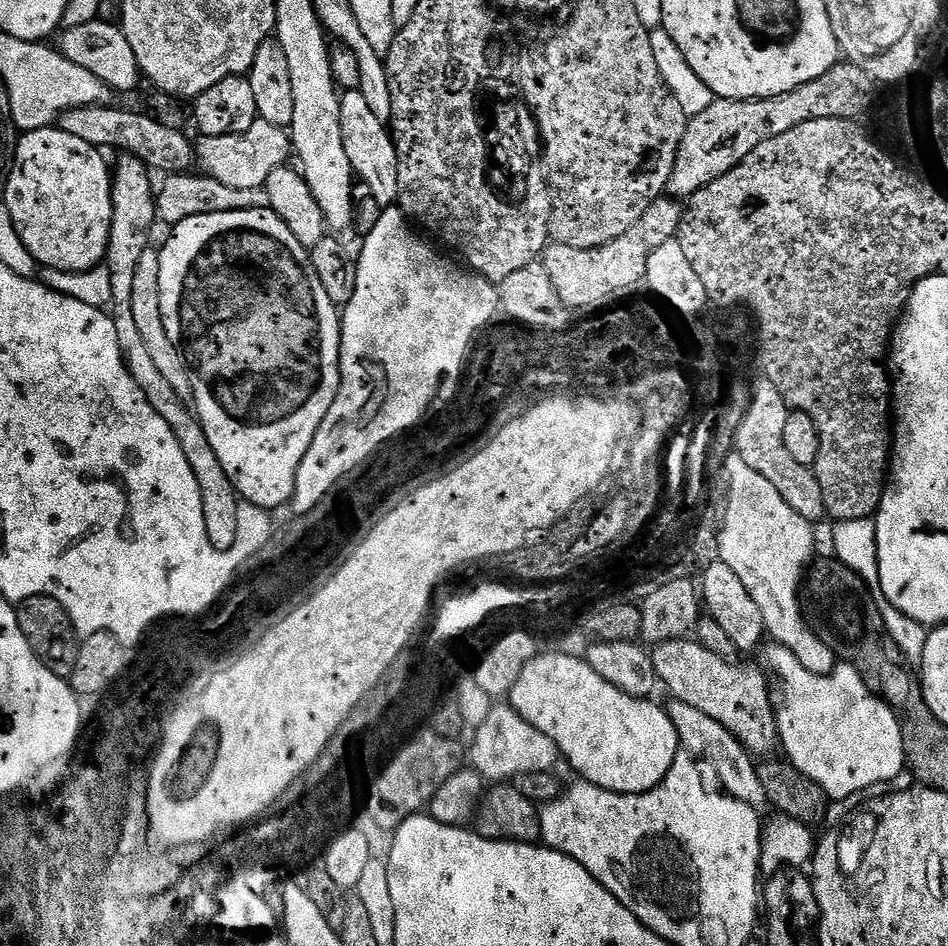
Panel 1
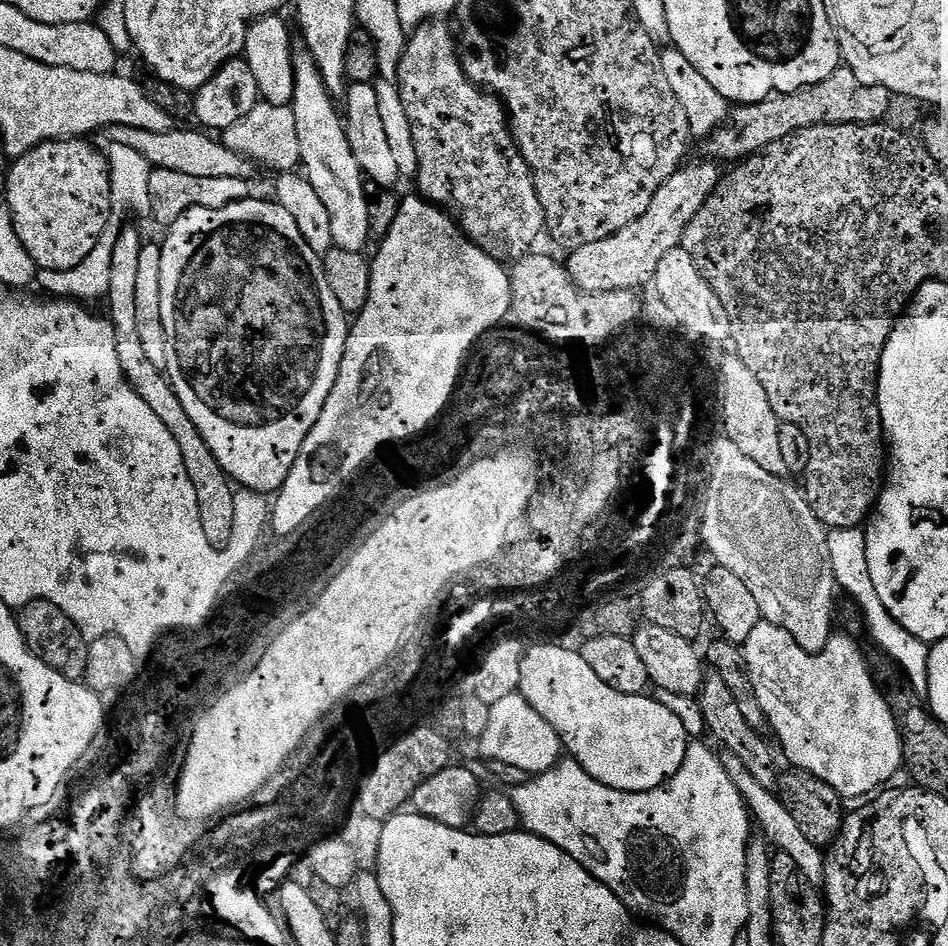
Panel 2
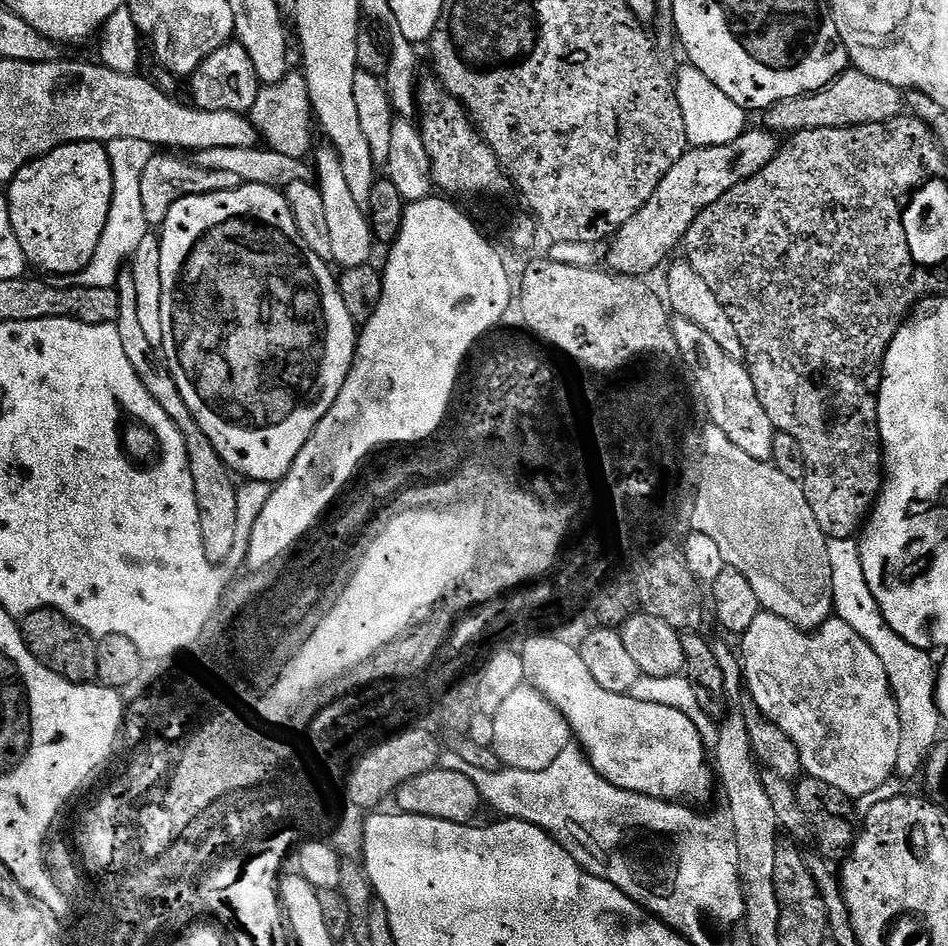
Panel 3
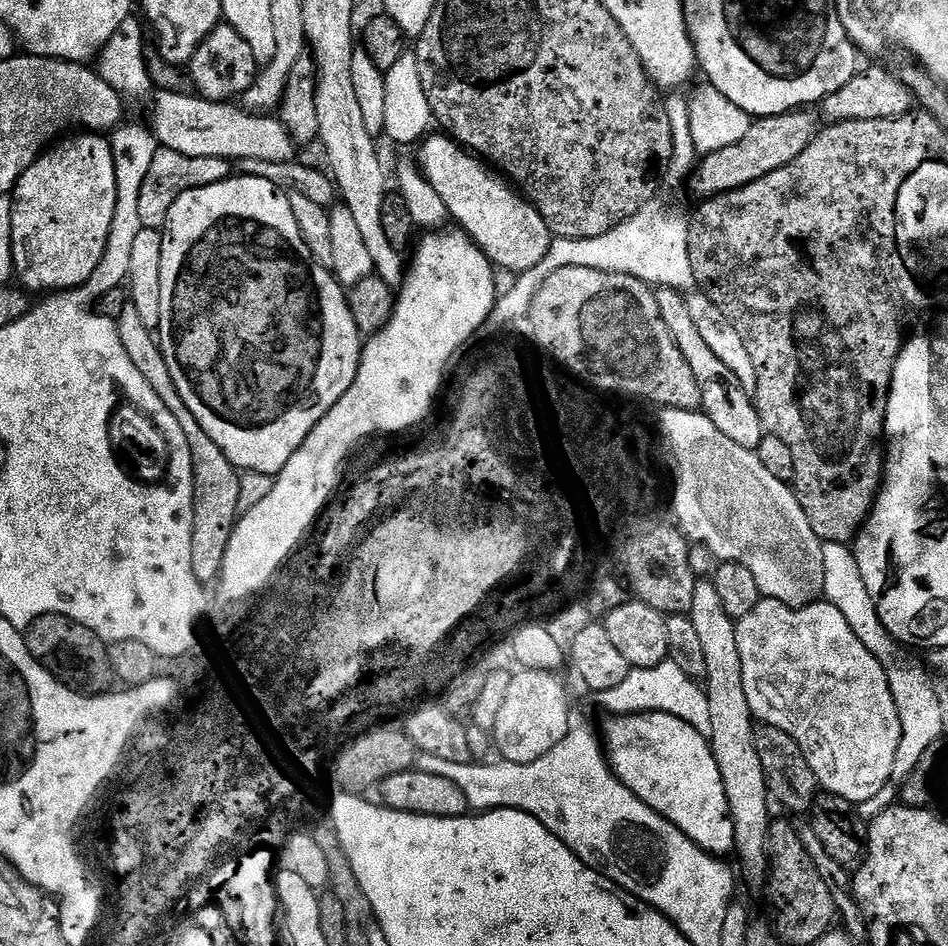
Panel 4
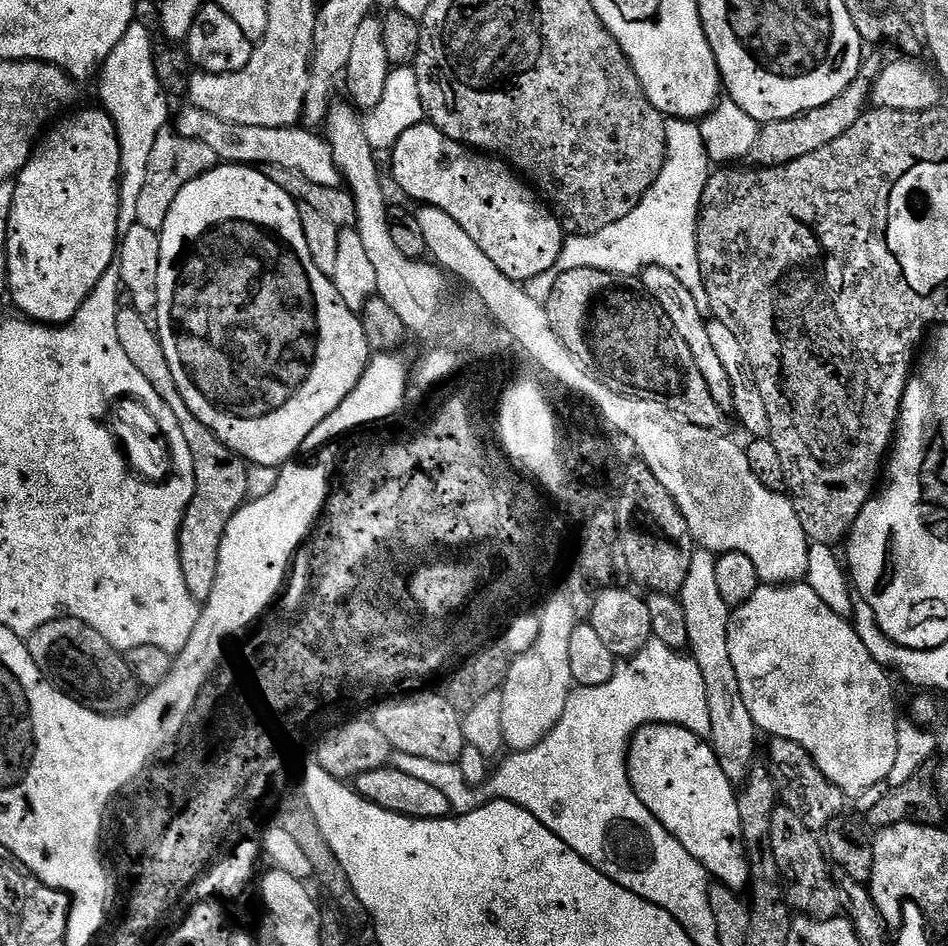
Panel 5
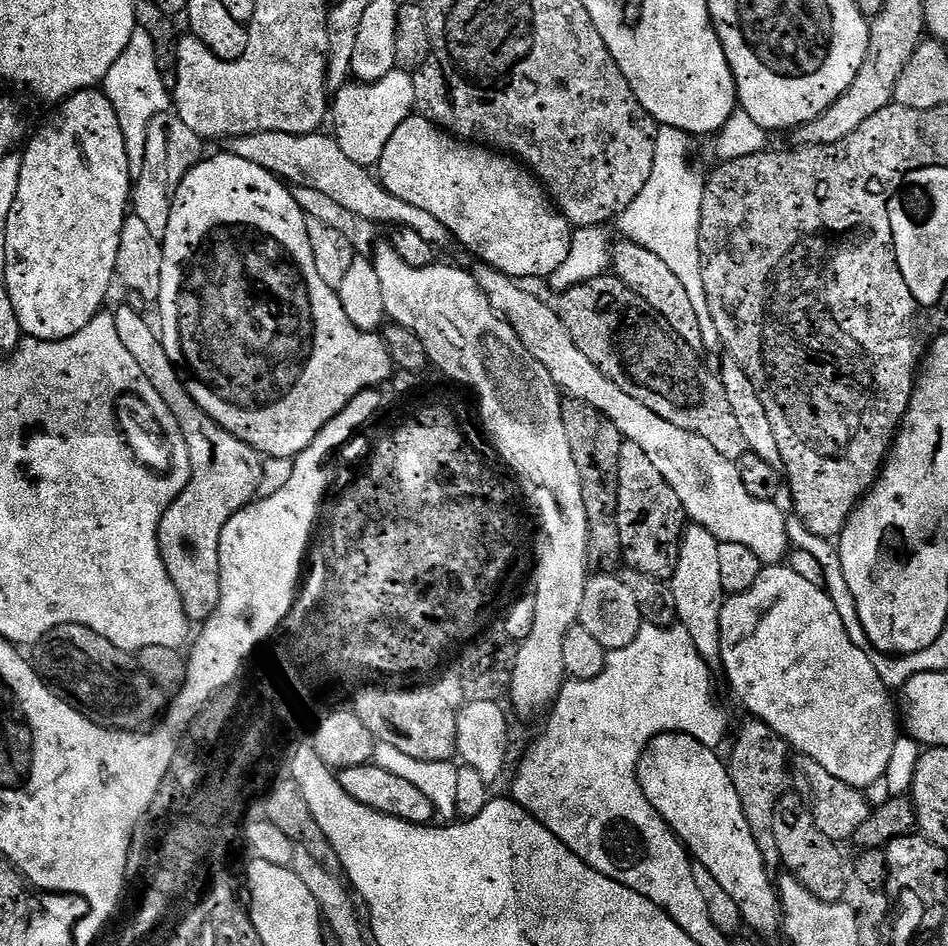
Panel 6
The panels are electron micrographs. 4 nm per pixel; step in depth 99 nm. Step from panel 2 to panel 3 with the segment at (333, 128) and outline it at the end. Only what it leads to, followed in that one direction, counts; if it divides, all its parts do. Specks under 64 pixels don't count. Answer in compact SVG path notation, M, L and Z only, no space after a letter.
M324 146L320 153L317 151L316 164L314 163L314 176L318 181L318 187L322 194L322 203L326 205L327 226L330 233L332 248L331 263L340 264L341 269L353 268L369 263L373 258L374 237L372 227L368 224L367 211L350 194L350 185L346 183L346 177L342 174L342 162L338 154L331 146Z

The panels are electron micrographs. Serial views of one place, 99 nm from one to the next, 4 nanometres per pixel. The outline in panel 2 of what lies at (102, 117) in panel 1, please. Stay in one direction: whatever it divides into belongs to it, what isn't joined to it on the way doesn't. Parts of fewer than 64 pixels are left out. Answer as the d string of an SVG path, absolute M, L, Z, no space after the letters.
M114 126L107 129L106 138L108 144L127 146L130 150L138 150L146 162L150 162L153 168L162 170L175 170L177 174L191 174L193 178L246 178L253 179L257 175L257 165L247 160L242 154L230 150L215 135L204 130L197 130L195 127L173 126L169 132L155 132L154 130L138 130L134 126Z

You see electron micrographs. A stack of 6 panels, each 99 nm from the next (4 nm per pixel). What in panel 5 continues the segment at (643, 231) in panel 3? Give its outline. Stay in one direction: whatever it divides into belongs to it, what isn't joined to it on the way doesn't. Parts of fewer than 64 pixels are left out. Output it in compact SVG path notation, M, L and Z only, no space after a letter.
M869 55L860 65L860 72L846 86L846 90L838 98L826 102L826 106L818 106L814 110L806 110L794 118L782 118L759 129L756 145L751 152L751 159L762 168L777 168L786 166L790 162L798 162L798 158L806 158L806 154L814 154L814 150L822 150L822 146L830 146L834 138L842 138L854 122L869 107L872 98L872 87L880 74L882 60Z

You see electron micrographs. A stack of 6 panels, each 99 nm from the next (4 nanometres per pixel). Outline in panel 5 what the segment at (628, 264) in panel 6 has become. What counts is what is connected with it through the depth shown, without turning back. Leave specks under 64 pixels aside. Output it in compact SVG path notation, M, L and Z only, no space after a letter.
M645 268L639 273L638 280L649 298L660 307L664 316L670 318L670 326L674 326L678 338L682 338L682 342L690 346L690 358L694 358L694 366L698 366L698 374L706 378L706 386L710 386L710 394L714 394L714 402L718 402L718 406L725 414L731 413L732 383L722 367L722 362L718 359L718 354L714 351L714 345L710 343L706 314L698 310L690 290L686 290L686 286L682 286L682 282L678 282L678 278L670 274L670 270L661 268Z

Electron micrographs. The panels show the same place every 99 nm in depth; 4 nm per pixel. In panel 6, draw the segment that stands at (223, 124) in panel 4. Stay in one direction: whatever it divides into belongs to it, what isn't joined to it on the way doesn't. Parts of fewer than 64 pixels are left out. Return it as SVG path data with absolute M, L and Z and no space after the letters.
M263 132L249 136L233 136L227 141L227 151L238 158L246 158L246 162L254 162L254 166L262 166L262 170L274 173L289 185L326 194L334 202L340 203L345 210L366 218L371 224L409 228L419 237L426 238L426 242L433 246L449 243L446 226L442 226L438 218L433 218L427 210L418 210L418 206L410 206L410 202L402 202L402 198L394 198L369 169L346 158L346 153L343 152L342 146L338 146L335 138L324 135L320 132L311 132L309 136Z

